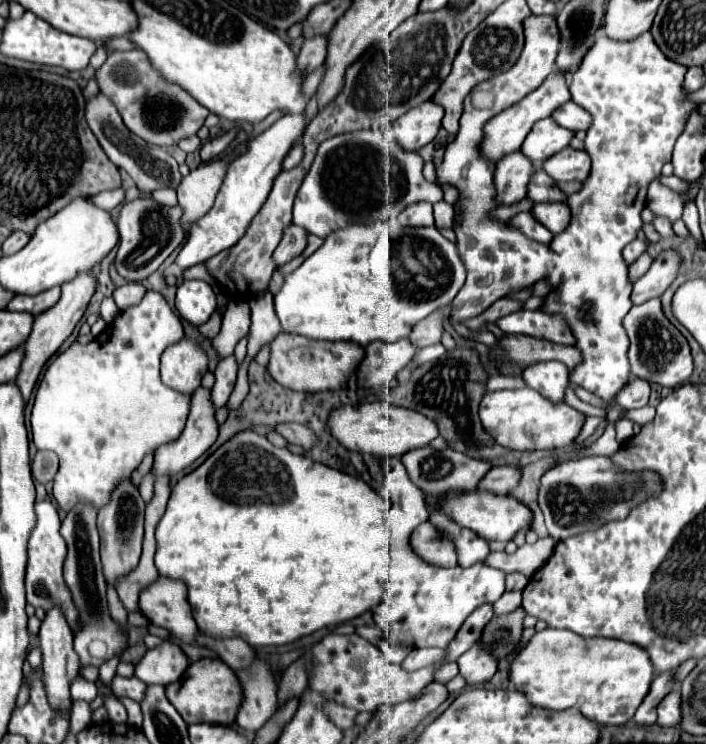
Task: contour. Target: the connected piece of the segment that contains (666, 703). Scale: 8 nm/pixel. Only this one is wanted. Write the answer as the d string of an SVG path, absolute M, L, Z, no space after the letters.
M680 691L668 693L658 705L658 725L676 727L680 721Z

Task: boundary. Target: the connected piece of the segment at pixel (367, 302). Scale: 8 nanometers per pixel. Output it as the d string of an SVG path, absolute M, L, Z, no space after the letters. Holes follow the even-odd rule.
M382 221L350 225L330 233L318 251L314 251L296 271L284 277L284 285L274 295L274 309L284 333L322 341L354 341L362 347L372 341L394 343L408 337L420 319L450 303L462 289L464 277L466 269L456 253L456 245L450 243L436 227L400 227ZM418 257L424 257L424 265L420 265Z

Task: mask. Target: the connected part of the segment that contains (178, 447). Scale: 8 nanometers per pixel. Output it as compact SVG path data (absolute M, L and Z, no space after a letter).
M198 387L194 393L192 393L192 407L190 407L190 415L188 415L188 421L186 421L186 427L182 431L182 435L174 441L174 443L166 443L162 447L156 449L154 453L154 463L152 463L152 473L154 477L162 477L162 475L176 475L180 471L184 471L188 465L192 465L202 453L208 451L208 447L216 441L218 437L218 423L214 421L214 409L212 409L212 403L210 403L210 391L208 389L202 389Z

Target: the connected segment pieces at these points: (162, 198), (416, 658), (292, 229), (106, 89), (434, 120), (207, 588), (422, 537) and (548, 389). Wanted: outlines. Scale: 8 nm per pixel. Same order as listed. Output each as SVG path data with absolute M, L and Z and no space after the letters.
M171 187L154 191L152 197L160 205L174 206L178 203L176 190Z
M414 649L404 661L402 661L402 669L406 671L414 671L420 667L428 667L434 661L440 661L444 655L442 649Z
M290 225L284 231L284 237L282 237L280 245L274 251L274 263L278 267L282 267L284 263L298 257L304 251L304 247L306 247L306 231L296 227L296 225Z
M142 49L110 51L106 63L96 71L100 91L110 97L124 119L124 125L146 143L158 147L178 145L184 137L192 137L204 125L208 109L202 107L188 91L170 83L156 71Z
M430 99L424 101L424 105L418 105L416 109L404 113L404 117L398 117L390 129L402 149L416 151L436 137L442 117L444 109Z
M244 429L244 431L236 433L232 439L228 439L224 445L220 445L198 469L194 469L190 475L182 477L176 483L176 487L170 493L166 513L156 527L156 545L158 547L156 547L154 563L156 563L156 569L162 577L178 579L178 581L186 583L188 601L192 605L194 621L198 623L200 633L204 633L206 637L210 637L210 639L240 637L250 647L254 647L254 645L256 647L286 645L286 643L292 643L304 635L318 631L318 629L350 621L380 603L391 570L391 533L386 531L386 517L388 517L384 516L386 511L388 511L388 503L374 489L370 489L364 481L346 475L338 469L316 463L308 457L294 455L288 449L278 449L264 435L258 435L254 429Z
M422 523L414 529L410 537L412 551L420 555L420 559L438 565L438 567L454 567L456 563L456 551L452 549L454 543L448 541L442 533L438 533L430 523Z
M540 361L524 369L524 379L528 387L536 389L550 401L562 401L564 389L568 385L568 367L560 365L560 361Z

